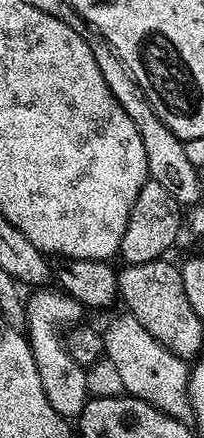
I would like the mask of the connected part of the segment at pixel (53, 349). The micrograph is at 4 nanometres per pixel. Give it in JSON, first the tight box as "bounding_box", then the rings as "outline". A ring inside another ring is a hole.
{"bounding_box":[25,289,89,421],"outline":[[[35,289],[30,292],[31,296],[26,296],[25,334],[31,345],[37,374],[41,377],[41,389],[45,389],[45,397],[49,397],[49,405],[53,405],[53,409],[57,409],[63,419],[75,421],[89,398],[87,373],[67,351],[65,329],[76,326],[82,320],[79,318],[85,315],[85,309],[76,299],[63,294],[62,290],[47,290]]]}

